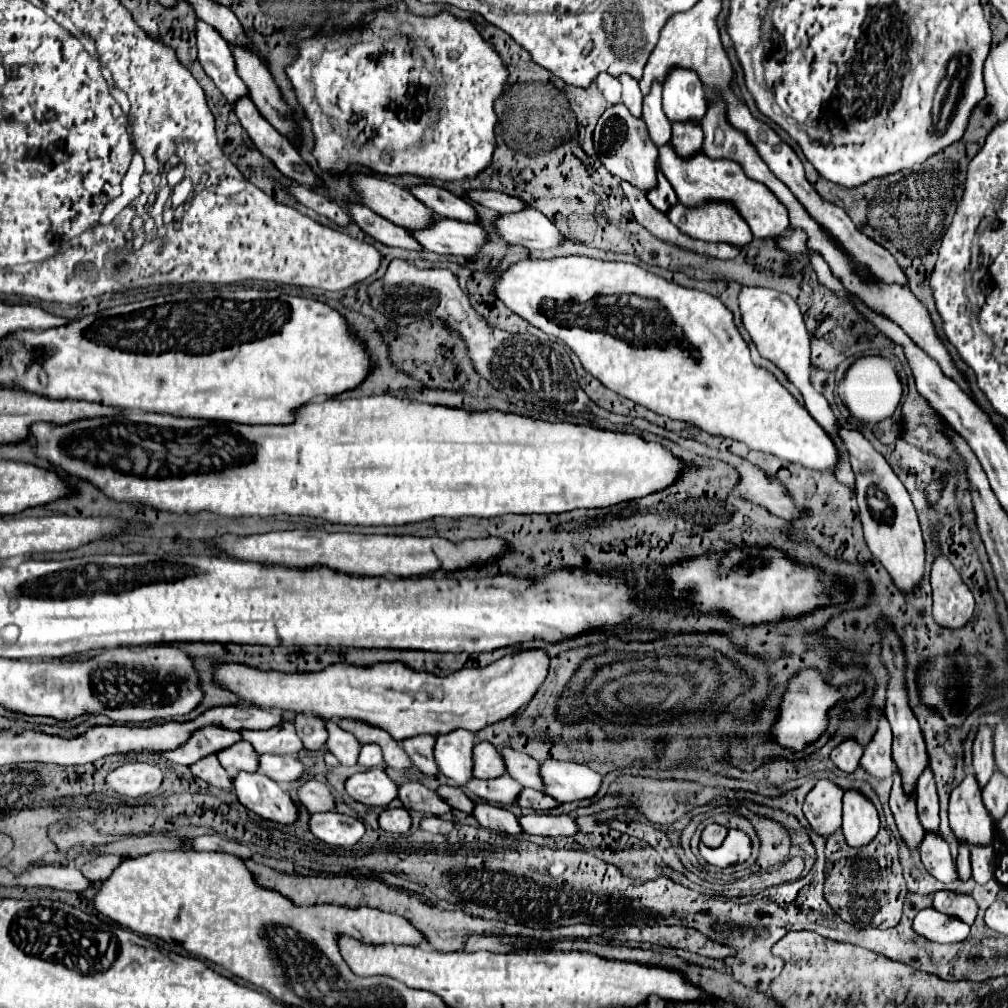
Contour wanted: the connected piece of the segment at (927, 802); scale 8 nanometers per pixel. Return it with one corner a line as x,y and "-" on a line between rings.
931,765
919,775
917,783
917,815
925,831
939,831
939,797

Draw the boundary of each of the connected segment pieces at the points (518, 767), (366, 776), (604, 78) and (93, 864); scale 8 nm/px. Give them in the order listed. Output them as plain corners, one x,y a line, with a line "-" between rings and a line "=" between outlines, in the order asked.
501,747
499,753
503,755
503,763
505,763
507,773
515,781
519,781
523,787
543,791
543,783
539,777
539,763
533,757
525,755
521,751
515,751
511,747
=
367,769
347,777
345,791
365,805
387,805
397,797
397,785
381,769
=
603,73
603,75
597,75
595,83
597,83
599,91
605,95
605,99
607,99
609,105
611,105
611,103
615,105
615,103
621,101
621,83
617,81
617,77
=
99,855
93,861
89,861
81,873
91,879
91,881
101,881
107,879
107,875
111,875
111,871
115,871
115,867
123,861
121,855

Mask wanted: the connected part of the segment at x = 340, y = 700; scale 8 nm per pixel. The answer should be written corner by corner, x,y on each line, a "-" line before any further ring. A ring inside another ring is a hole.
543,649
513,651
487,667
463,667
455,675
435,677
427,671
411,671
401,661
357,667
333,663
321,671
265,671
251,667
243,683
219,683
221,689
235,693
241,701
255,707
277,707
293,713
307,713
319,719
347,717
383,727
395,741
421,733
449,733
457,727
481,731
487,725
513,717
527,705
549,673
549,655

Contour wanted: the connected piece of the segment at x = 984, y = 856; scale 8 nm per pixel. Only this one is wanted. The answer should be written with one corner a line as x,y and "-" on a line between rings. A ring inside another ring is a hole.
971,847
971,865
973,865
973,877
979,885
985,885
993,873
995,873
995,863
993,863
993,847

